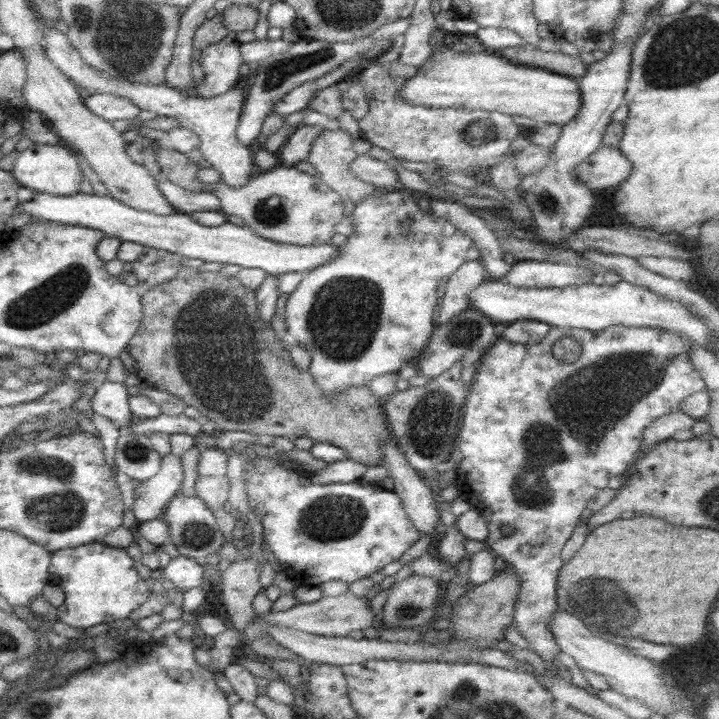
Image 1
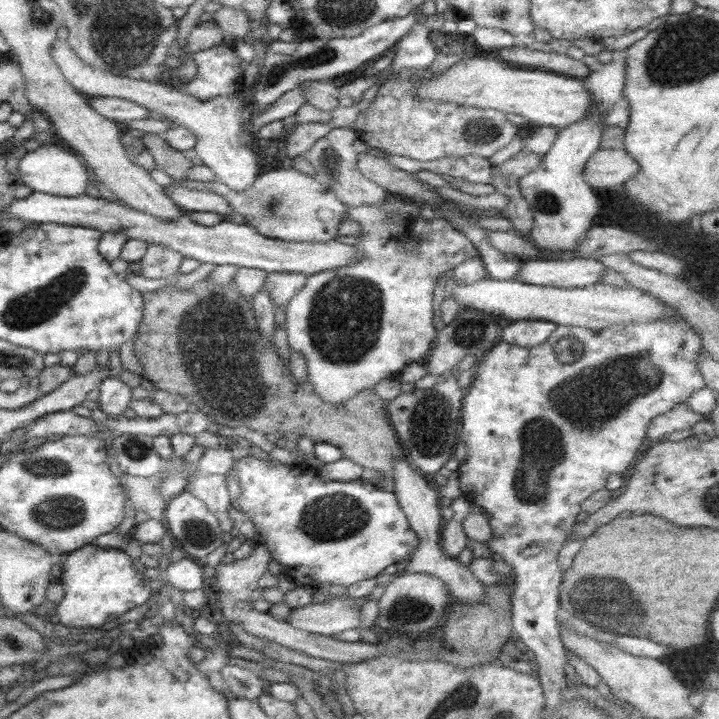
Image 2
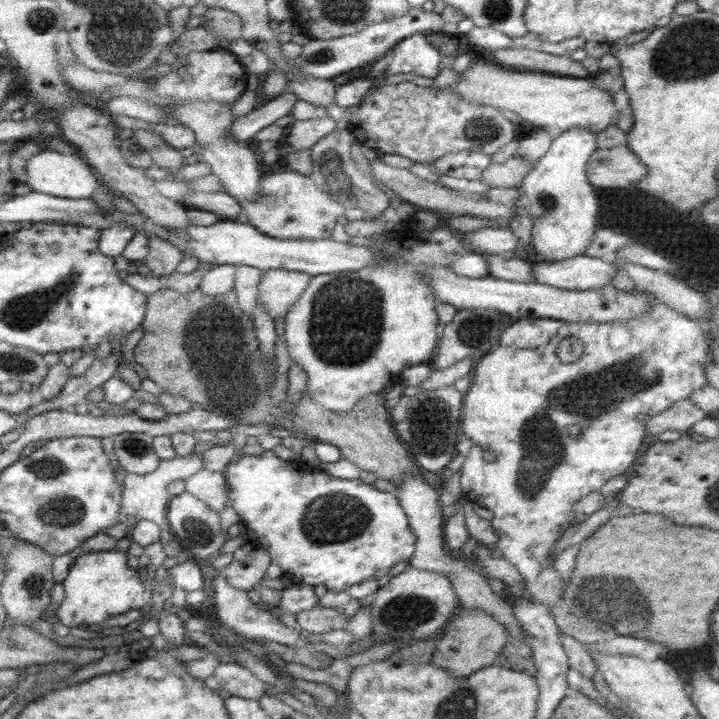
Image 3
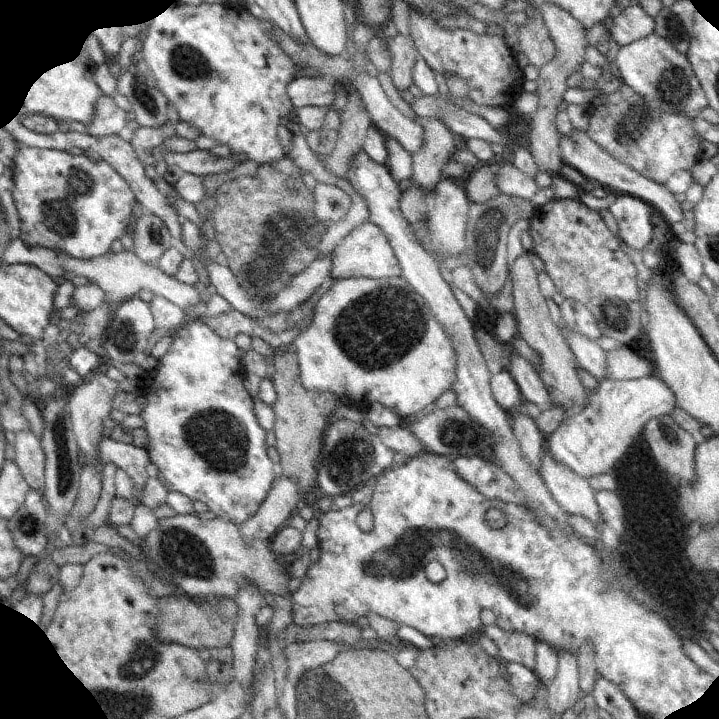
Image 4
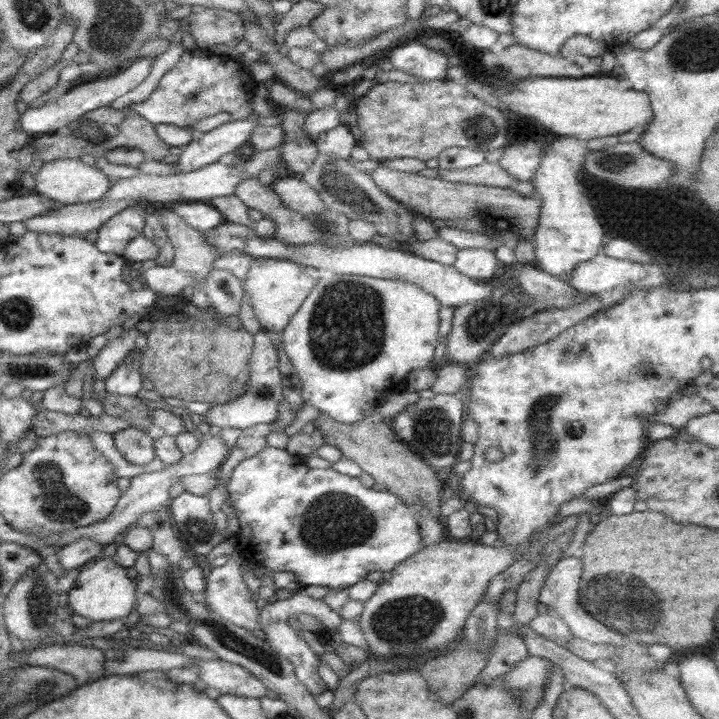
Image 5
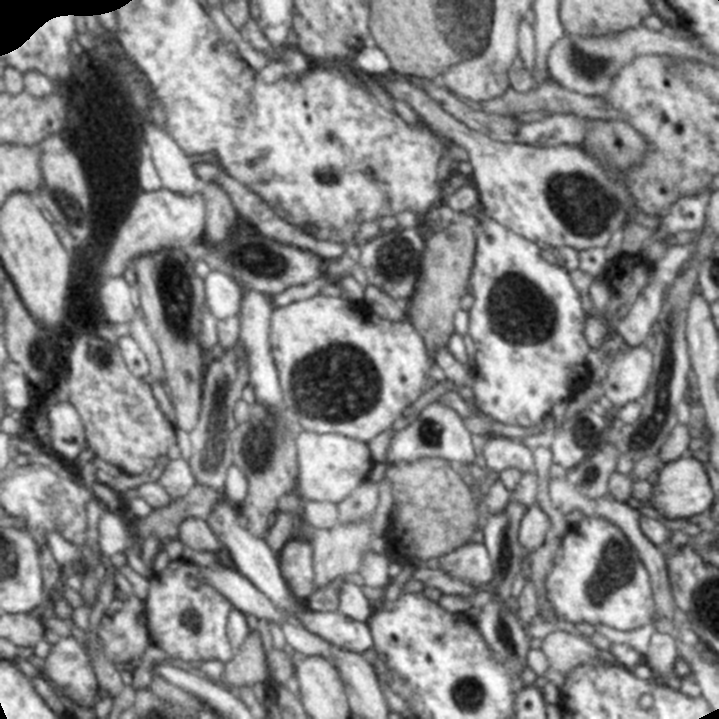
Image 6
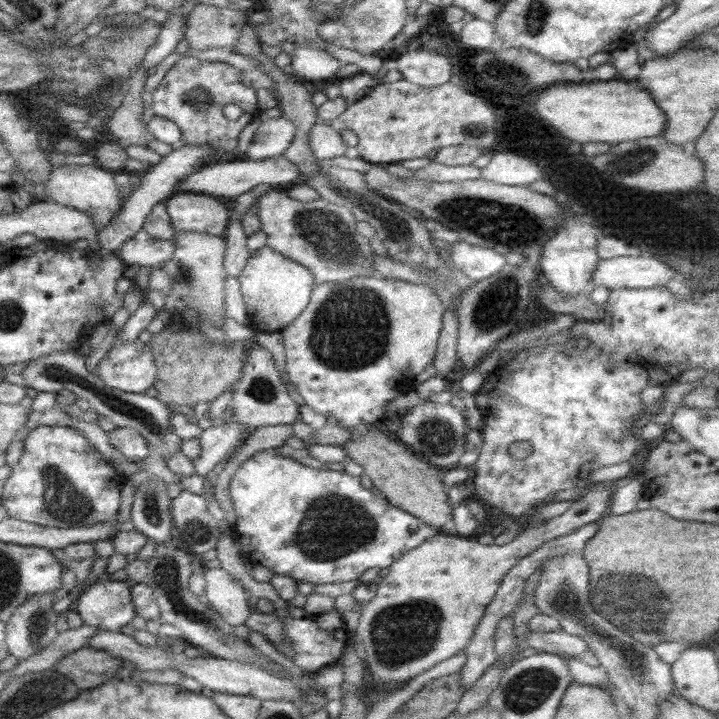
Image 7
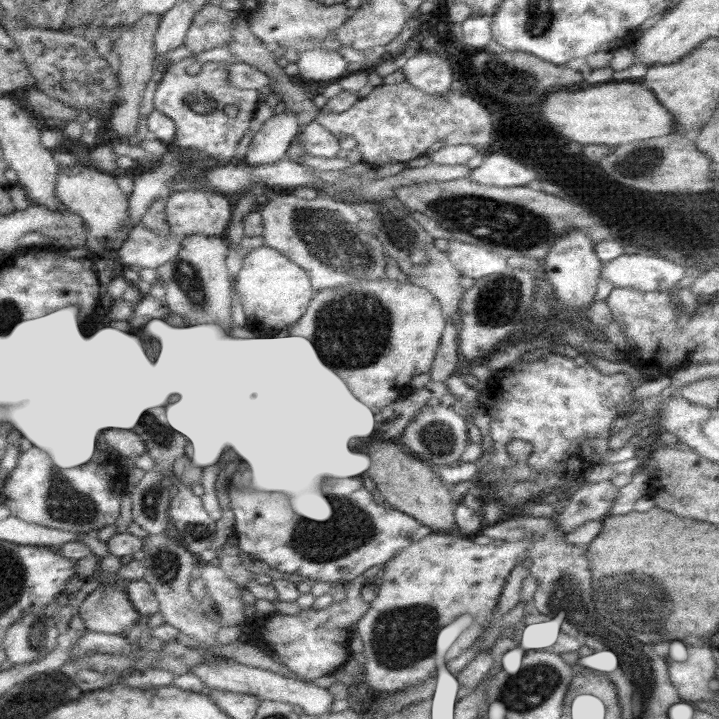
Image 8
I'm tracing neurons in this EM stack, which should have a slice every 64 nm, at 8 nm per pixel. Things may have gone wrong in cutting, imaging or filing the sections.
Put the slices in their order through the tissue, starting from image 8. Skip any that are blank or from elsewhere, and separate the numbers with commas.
8, 7, 6, 5, 4, 3, 2, 1

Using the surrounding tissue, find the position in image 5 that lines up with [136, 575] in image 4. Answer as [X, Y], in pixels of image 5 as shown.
[392, 668]

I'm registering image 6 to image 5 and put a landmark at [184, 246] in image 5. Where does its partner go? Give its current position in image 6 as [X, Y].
[332, 567]

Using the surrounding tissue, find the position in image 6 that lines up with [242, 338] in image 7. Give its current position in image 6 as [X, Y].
[390, 475]

